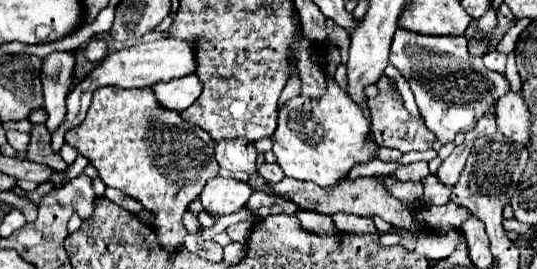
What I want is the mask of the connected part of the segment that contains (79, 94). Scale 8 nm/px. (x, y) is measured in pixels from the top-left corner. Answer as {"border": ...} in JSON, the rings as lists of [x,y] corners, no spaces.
{"border":[[[157,38],[151,42],[141,42],[135,44],[131,48],[123,48],[119,52],[113,52],[107,60],[103,60],[97,68],[93,68],[87,78],[67,96],[67,116],[63,120],[63,124],[51,134],[51,146],[55,152],[61,150],[63,146],[63,134],[81,124],[83,116],[87,112],[91,94],[101,88],[101,86],[119,86],[119,88],[147,88],[147,86],[155,86],[159,82],[167,82],[167,80],[175,80],[175,78],[183,78],[195,72],[195,44],[191,44],[191,40],[179,40],[179,38]]]}

